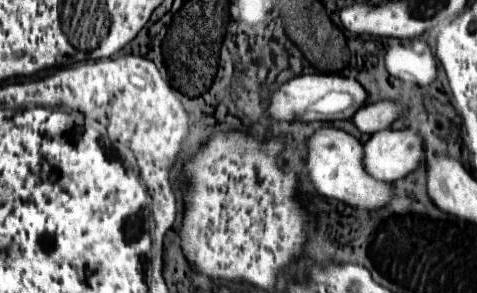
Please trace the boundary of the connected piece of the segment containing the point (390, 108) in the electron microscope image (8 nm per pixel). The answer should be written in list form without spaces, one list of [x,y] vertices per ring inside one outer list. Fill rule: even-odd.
[[[377,102],[377,104],[369,104],[357,110],[357,114],[351,118],[353,126],[361,132],[361,134],[375,134],[379,130],[389,128],[389,124],[399,118],[401,114],[401,106],[395,102]]]

